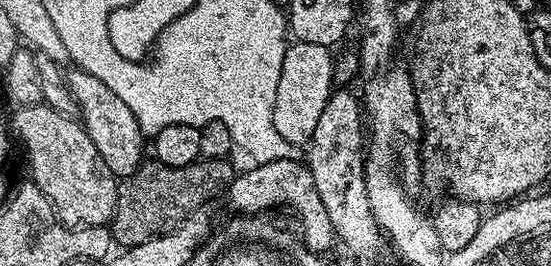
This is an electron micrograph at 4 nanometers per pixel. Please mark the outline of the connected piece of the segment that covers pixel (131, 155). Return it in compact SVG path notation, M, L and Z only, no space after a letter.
M81 68L72 69L74 70L67 71L66 77L68 86L76 98L84 131L90 136L90 140L94 140L94 148L98 148L102 160L106 160L106 168L110 168L110 172L116 179L128 178L140 167L141 162L145 161L146 135L144 131L141 130L134 112L130 112L130 108L126 108L126 104L122 104L122 99L114 96L114 92L110 92L110 88L106 88L106 84L98 80L98 76L87 74Z

